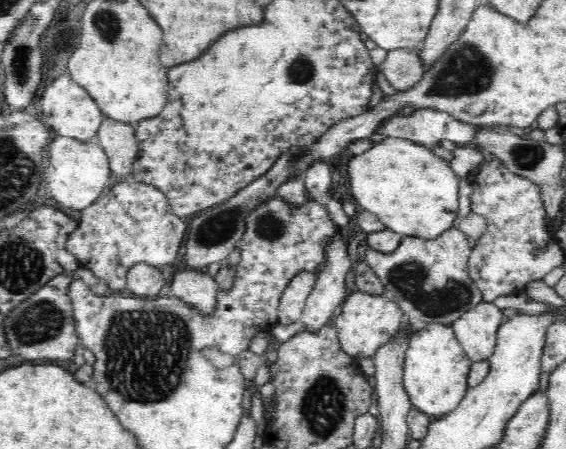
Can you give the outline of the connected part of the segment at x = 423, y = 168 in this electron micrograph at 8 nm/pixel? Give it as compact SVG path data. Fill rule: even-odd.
M389 137L374 142L361 154L349 155L345 164L348 194L361 210L366 210L388 229L401 235L415 235L424 239L433 238L442 230L453 225L459 210L459 178L455 178L446 161L435 155L427 146L411 140Z

